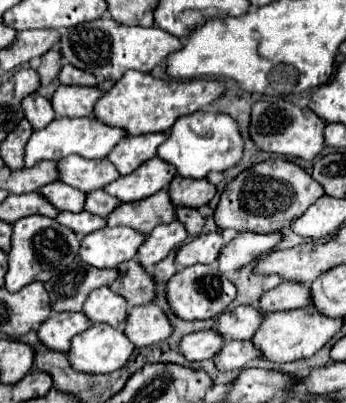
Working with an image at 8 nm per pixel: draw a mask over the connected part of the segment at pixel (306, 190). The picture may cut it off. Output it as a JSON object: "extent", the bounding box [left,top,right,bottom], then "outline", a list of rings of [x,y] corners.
{"extent":[215,158,323,232],"outline":[[[271,158],[243,170],[221,194],[219,206],[215,210],[215,222],[219,228],[235,228],[239,232],[251,230],[281,230],[297,220],[319,196],[323,196],[323,188],[311,180],[311,174],[305,172],[299,164]]]}

